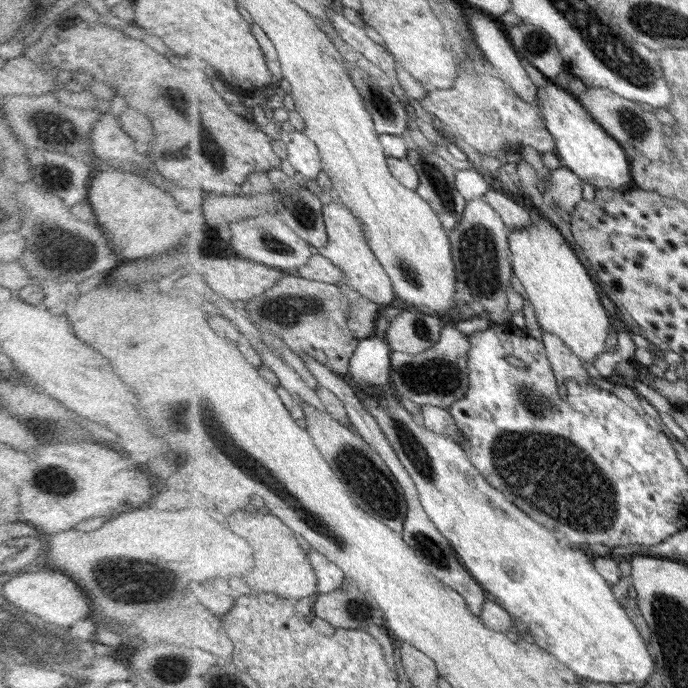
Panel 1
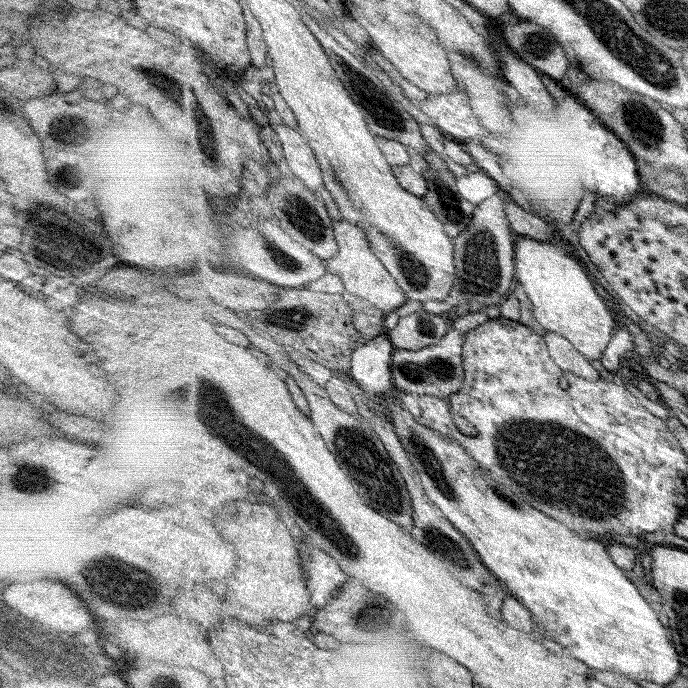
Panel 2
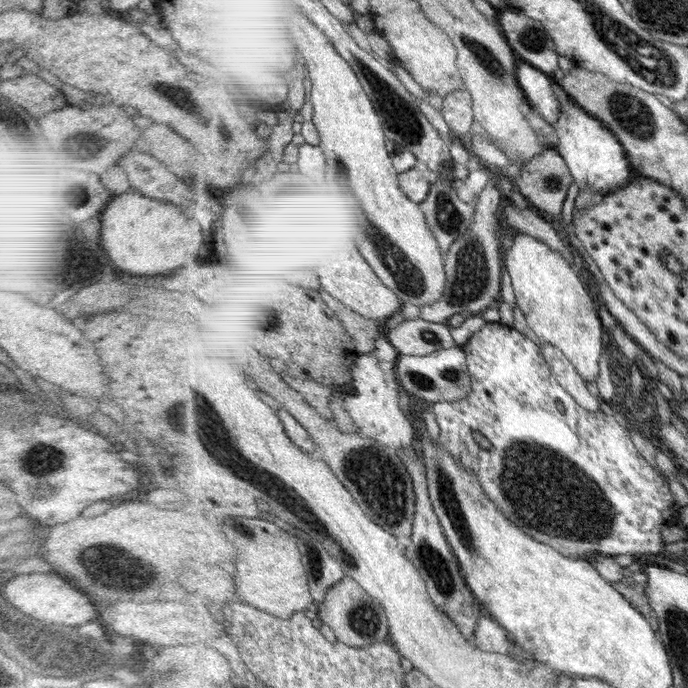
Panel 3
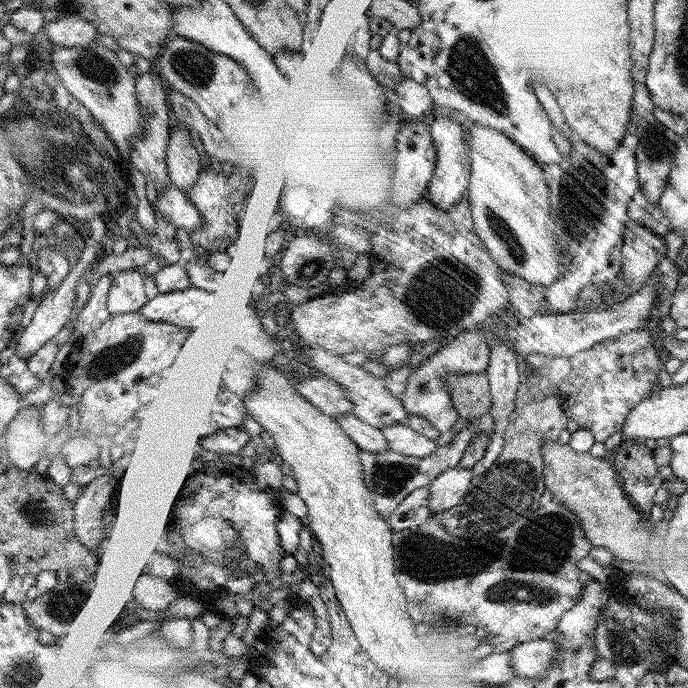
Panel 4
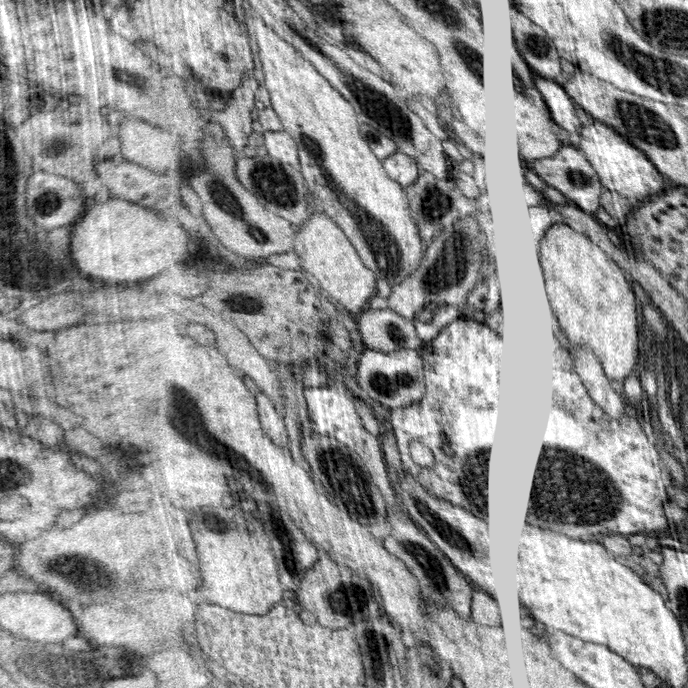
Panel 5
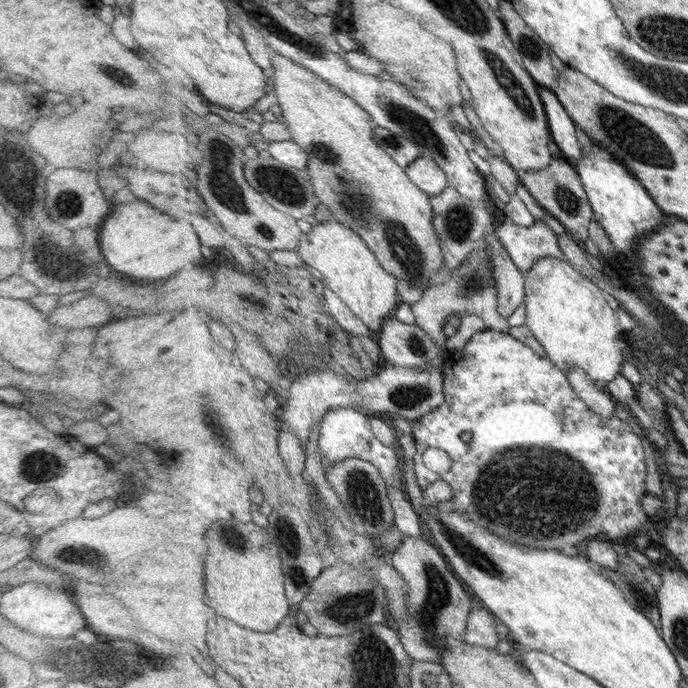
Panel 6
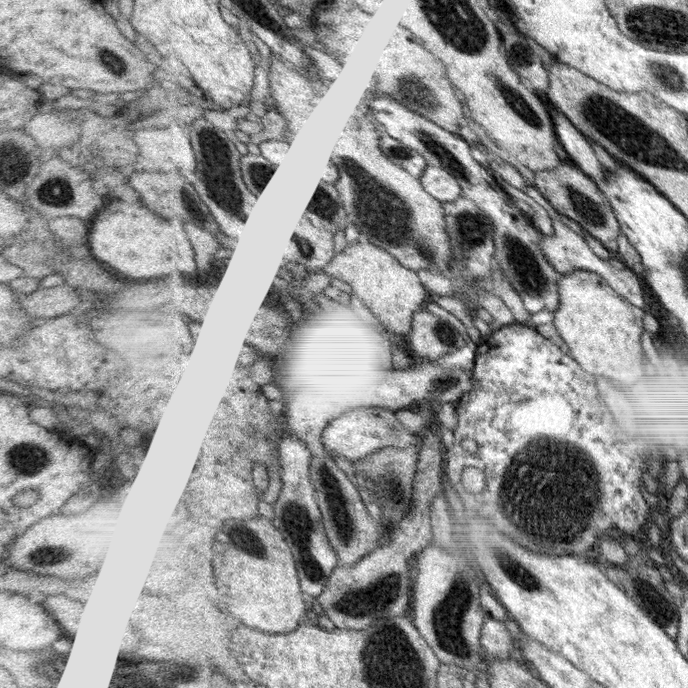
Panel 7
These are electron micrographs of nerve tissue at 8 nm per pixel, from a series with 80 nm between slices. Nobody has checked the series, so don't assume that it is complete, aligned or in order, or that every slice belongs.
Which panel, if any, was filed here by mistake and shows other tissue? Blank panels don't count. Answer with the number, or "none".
4

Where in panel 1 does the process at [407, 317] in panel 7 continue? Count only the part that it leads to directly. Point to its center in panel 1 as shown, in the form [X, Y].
[347, 246]

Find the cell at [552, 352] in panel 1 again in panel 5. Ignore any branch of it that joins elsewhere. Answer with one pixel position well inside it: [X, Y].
[598, 382]

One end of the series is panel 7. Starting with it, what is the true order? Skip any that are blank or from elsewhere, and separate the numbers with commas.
7, 6, 5, 3, 2, 1

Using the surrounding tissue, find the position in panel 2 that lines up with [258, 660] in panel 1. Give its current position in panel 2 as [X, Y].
[251, 682]

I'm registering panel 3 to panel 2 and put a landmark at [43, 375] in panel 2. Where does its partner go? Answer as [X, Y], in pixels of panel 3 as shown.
[59, 373]

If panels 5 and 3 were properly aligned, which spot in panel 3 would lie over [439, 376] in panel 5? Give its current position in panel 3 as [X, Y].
[478, 370]

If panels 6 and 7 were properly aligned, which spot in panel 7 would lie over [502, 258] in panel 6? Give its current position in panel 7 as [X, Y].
[525, 258]

